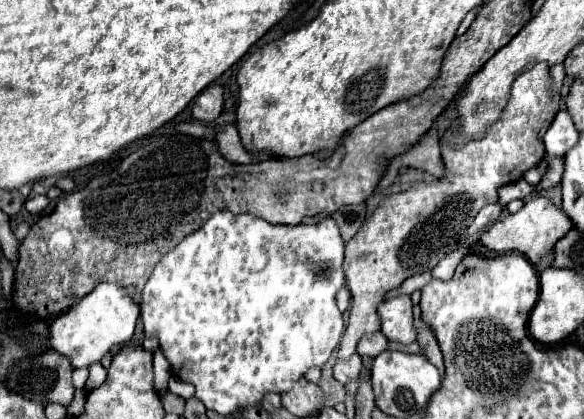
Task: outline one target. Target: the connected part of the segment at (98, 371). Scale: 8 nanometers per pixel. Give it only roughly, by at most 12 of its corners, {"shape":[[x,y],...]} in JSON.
{"shape":[[100,362],[90,366],[86,390],[98,388],[106,380],[106,368]]}

